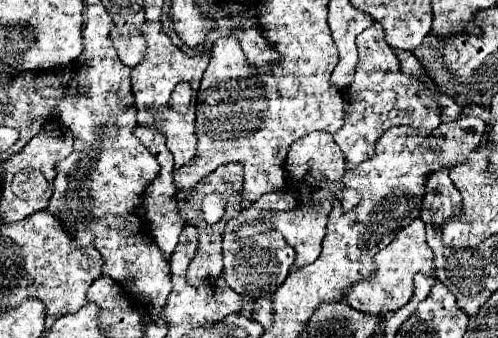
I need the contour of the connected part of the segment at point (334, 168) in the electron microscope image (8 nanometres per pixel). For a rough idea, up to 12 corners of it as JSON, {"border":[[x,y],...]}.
{"border":[[333,136],[293,142],[283,164],[297,206],[237,234],[281,232],[297,270],[319,258],[333,202],[361,196],[343,186]]}

